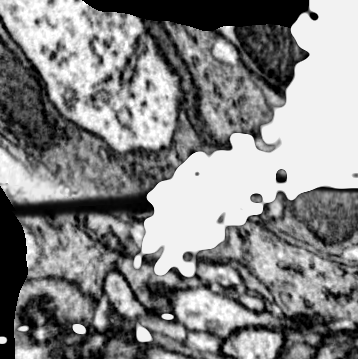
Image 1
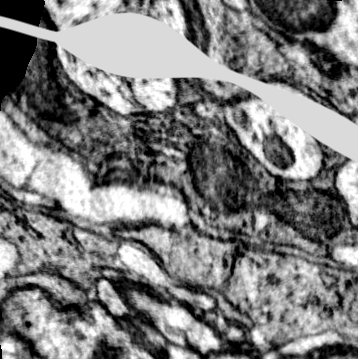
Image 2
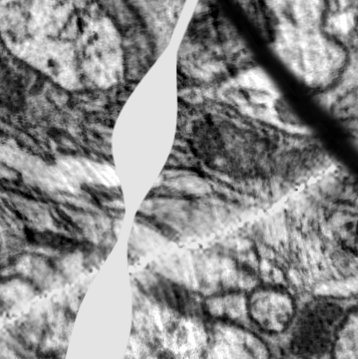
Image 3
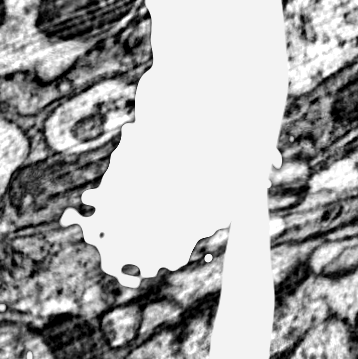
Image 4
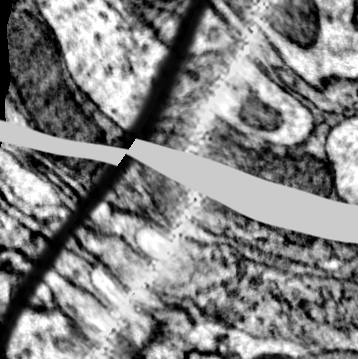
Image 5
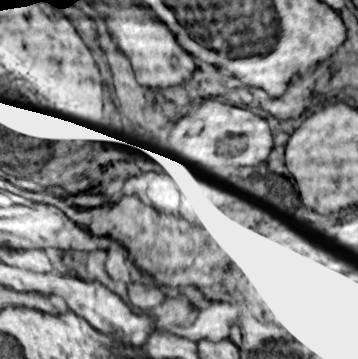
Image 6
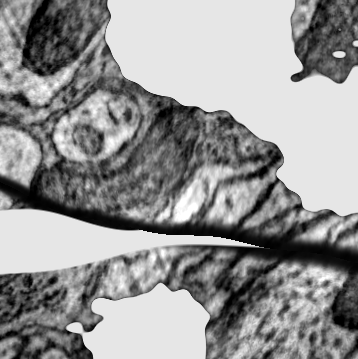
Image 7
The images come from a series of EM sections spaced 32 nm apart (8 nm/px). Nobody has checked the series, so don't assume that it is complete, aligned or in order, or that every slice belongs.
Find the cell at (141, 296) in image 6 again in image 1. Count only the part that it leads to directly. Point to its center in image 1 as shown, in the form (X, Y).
(213, 275)

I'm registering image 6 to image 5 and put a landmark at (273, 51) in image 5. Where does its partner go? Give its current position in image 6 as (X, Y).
(232, 76)

